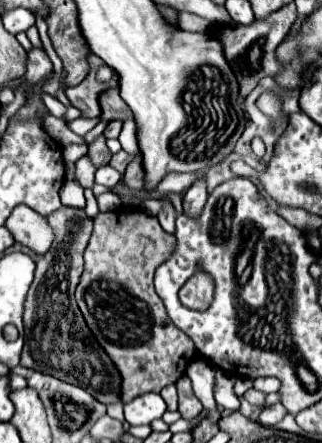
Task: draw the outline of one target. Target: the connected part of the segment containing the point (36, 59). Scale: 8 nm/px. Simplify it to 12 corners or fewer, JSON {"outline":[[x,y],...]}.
{"outline":[[42,49],[28,51],[24,83],[30,89],[52,73],[52,61]]}

